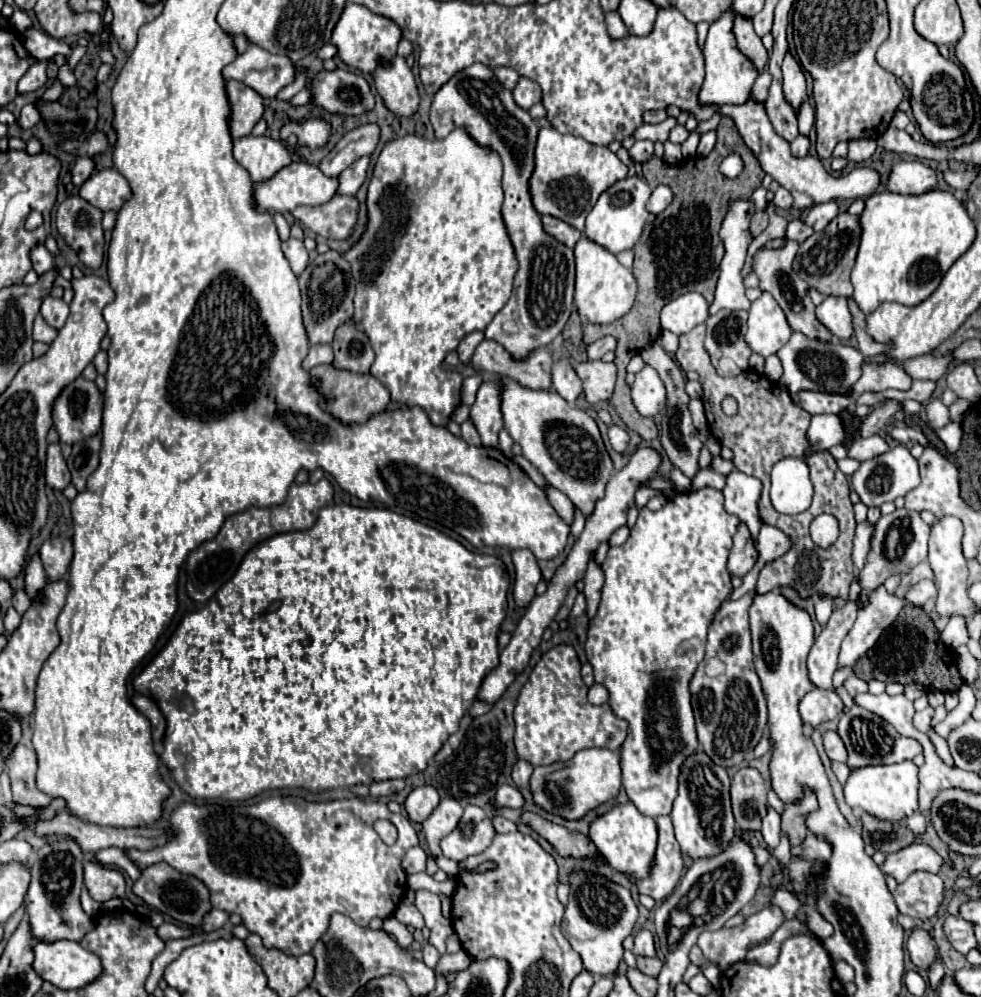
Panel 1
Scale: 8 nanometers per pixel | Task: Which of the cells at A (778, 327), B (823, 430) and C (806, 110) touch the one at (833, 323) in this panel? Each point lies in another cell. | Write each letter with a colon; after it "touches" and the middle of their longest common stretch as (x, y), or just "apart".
A: apart
B: apart
C: apart

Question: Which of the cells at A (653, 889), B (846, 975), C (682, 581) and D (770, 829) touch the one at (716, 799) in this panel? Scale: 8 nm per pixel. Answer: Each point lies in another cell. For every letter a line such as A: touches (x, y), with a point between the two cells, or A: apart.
A: touches (674, 835)
B: apart
C: touches (677, 778)
D: apart

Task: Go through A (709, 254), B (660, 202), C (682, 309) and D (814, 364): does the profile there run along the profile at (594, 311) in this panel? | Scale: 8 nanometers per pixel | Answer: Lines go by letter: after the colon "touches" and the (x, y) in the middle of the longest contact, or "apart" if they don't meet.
A: touches (635, 294)
B: apart
C: apart
D: apart

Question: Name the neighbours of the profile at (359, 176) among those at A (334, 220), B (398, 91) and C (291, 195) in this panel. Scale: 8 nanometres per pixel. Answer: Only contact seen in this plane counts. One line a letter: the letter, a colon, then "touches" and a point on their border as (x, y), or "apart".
A: touches (345, 194)
B: apart
C: touches (338, 185)

